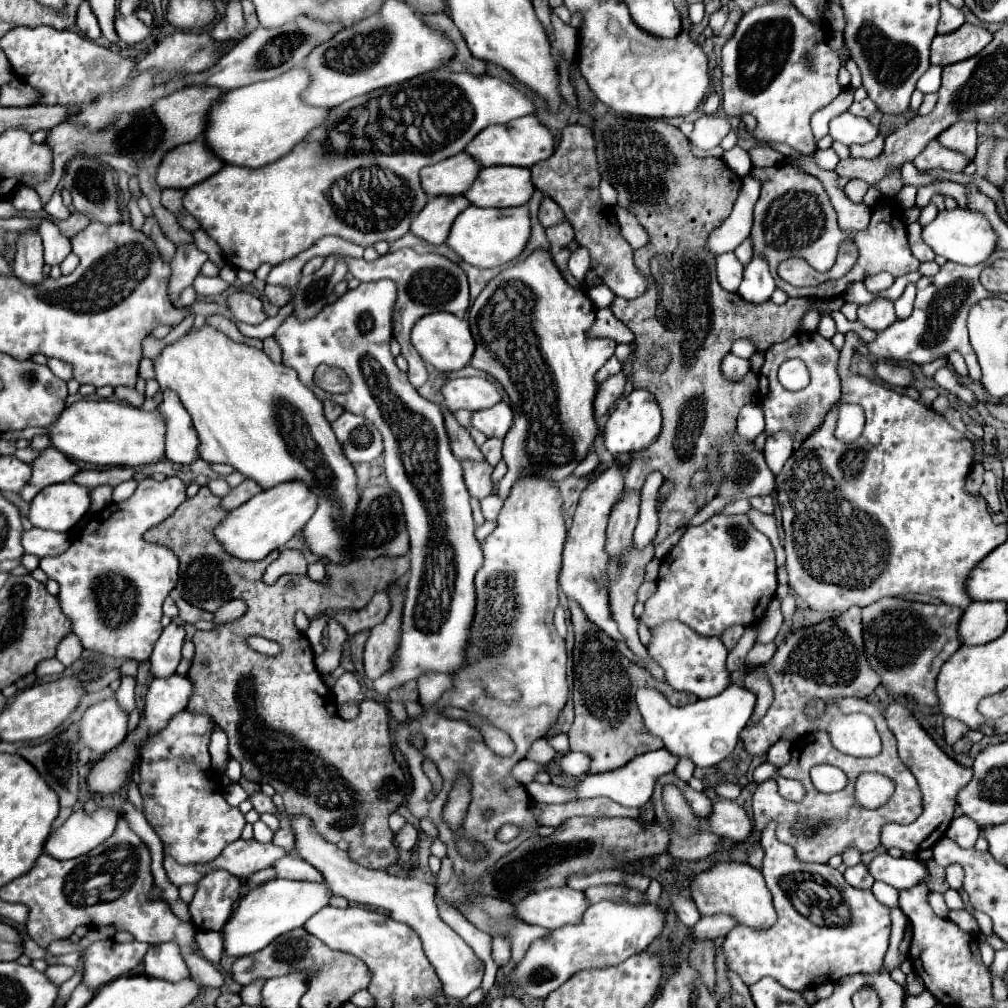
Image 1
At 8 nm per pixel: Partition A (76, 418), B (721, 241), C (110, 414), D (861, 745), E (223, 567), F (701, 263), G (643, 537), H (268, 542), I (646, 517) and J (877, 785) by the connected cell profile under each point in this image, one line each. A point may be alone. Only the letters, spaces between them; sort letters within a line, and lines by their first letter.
A C
B
D
E
F
G I
H
J

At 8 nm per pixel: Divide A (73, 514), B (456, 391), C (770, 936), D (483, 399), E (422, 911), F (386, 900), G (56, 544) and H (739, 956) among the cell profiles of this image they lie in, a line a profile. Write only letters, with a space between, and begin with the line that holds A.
A
B D
C H
E F
G

